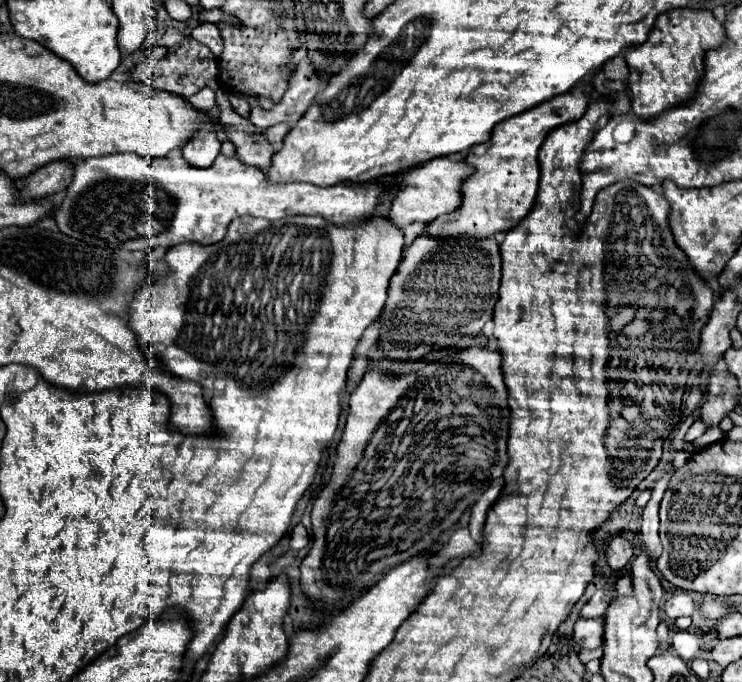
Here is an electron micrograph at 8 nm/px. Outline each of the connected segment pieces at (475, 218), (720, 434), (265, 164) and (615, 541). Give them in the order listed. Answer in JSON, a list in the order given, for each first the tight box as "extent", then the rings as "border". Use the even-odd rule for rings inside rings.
[{"extent":[425,82,591,240],"border":[[[587,82],[577,84],[571,92],[545,100],[543,104],[519,116],[513,116],[511,120],[503,120],[503,124],[497,124],[495,132],[491,134],[491,140],[479,144],[477,150],[471,150],[471,154],[465,158],[465,162],[473,164],[477,172],[463,184],[463,204],[451,214],[437,218],[425,228],[425,232],[439,236],[497,236],[501,240],[501,236],[515,224],[519,224],[519,220],[523,220],[533,208],[539,182],[537,154],[545,136],[553,128],[579,120],[579,116],[583,116],[589,104],[591,90],[591,84]]]},{"extent":[695,426,725,448],"border":[[[713,426],[713,428],[709,428],[695,444],[697,446],[701,446],[701,448],[705,448],[705,446],[711,446],[713,442],[719,442],[719,440],[723,440],[725,438],[725,432],[719,428],[719,426]]]},{"extent":[217,90,273,170],"border":[[[217,90],[217,106],[219,106],[219,124],[227,128],[227,140],[231,140],[237,148],[237,158],[249,166],[257,166],[267,170],[271,166],[273,146],[265,140],[265,136],[247,120],[241,118],[229,104],[227,94]]]},{"extent":[607,536,633,572],"border":[[[613,536],[607,544],[607,562],[615,572],[623,572],[633,558],[633,546],[623,536]]]}]

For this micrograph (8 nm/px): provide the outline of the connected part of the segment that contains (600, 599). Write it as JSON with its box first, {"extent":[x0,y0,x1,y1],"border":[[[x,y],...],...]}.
{"extent":[581,590,613,618],"border":[[[597,590],[593,594],[593,598],[581,610],[581,618],[601,618],[601,616],[605,616],[611,600],[613,600],[613,596],[609,596],[605,590]]]}

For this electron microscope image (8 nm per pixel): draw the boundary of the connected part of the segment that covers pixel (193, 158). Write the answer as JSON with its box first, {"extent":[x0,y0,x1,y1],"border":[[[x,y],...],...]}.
{"extent":[181,132,221,168],"border":[[[195,132],[195,136],[191,136],[191,140],[181,150],[183,150],[183,158],[189,164],[207,168],[217,158],[219,148],[221,142],[215,132]]]}

